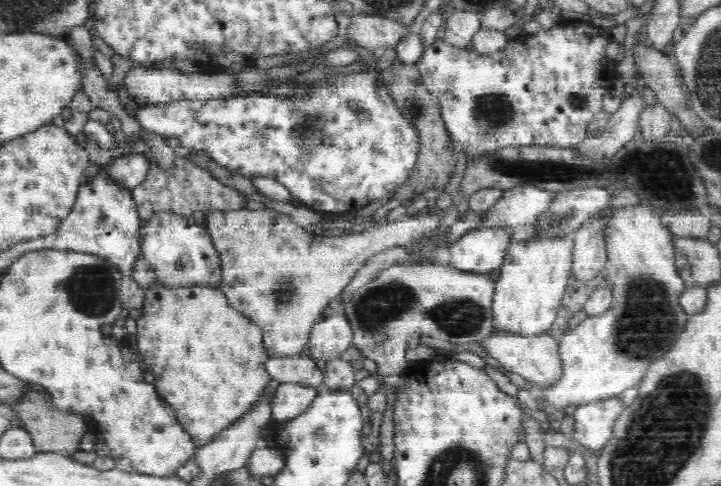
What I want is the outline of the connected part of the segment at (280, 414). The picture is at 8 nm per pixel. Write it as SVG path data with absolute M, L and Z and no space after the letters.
M296 383L276 384L271 405L272 421L287 423L303 414L316 398L320 389Z

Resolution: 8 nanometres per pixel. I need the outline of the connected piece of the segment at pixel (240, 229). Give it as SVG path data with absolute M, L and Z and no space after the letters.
M240 210L222 213L216 211L201 223L213 240L221 260L222 282L217 288L225 294L229 305L246 315L263 330L264 347L269 357L304 354L312 327L320 321L326 306L335 304L336 298L351 278L375 254L389 248L408 247L411 242L427 237L434 229L440 228L442 214L437 211L411 212L399 219L388 220L379 227L349 235L326 237L303 228L290 217L273 210Z

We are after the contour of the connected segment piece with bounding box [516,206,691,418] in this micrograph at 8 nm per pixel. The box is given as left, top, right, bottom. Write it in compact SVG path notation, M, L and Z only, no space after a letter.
M634 206L616 212L608 211L603 228L607 239L607 263L604 269L606 278L612 283L612 306L598 316L588 317L572 330L566 330L559 339L563 370L559 382L546 388L529 383L527 389L518 390L517 400L529 413L540 411L554 418L561 408L573 411L578 406L596 402L596 399L619 396L627 388L636 386L652 362L670 350L691 317L679 303L680 295L687 285L676 270L676 252L672 243L675 235L668 226L658 220L648 206Z

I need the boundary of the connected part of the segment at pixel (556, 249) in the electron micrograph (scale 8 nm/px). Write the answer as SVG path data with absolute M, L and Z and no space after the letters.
M532 237L524 242L511 240L495 282L491 304L493 330L496 333L536 336L551 328L568 284L573 264L573 244L571 237Z

